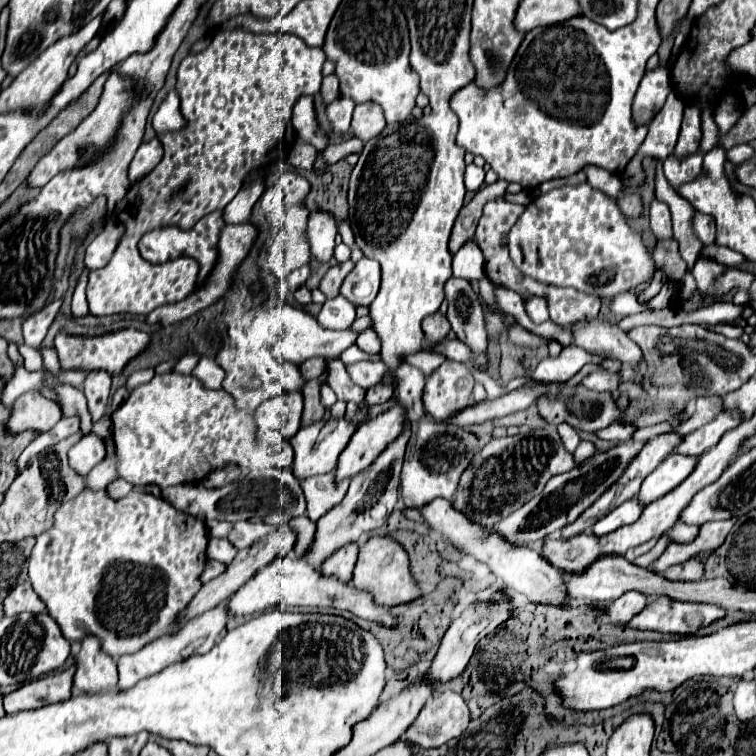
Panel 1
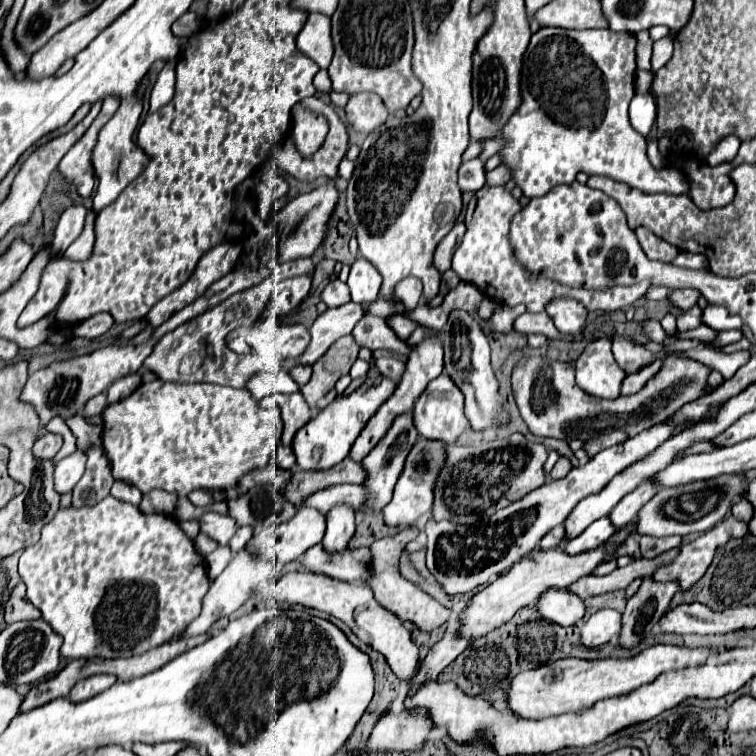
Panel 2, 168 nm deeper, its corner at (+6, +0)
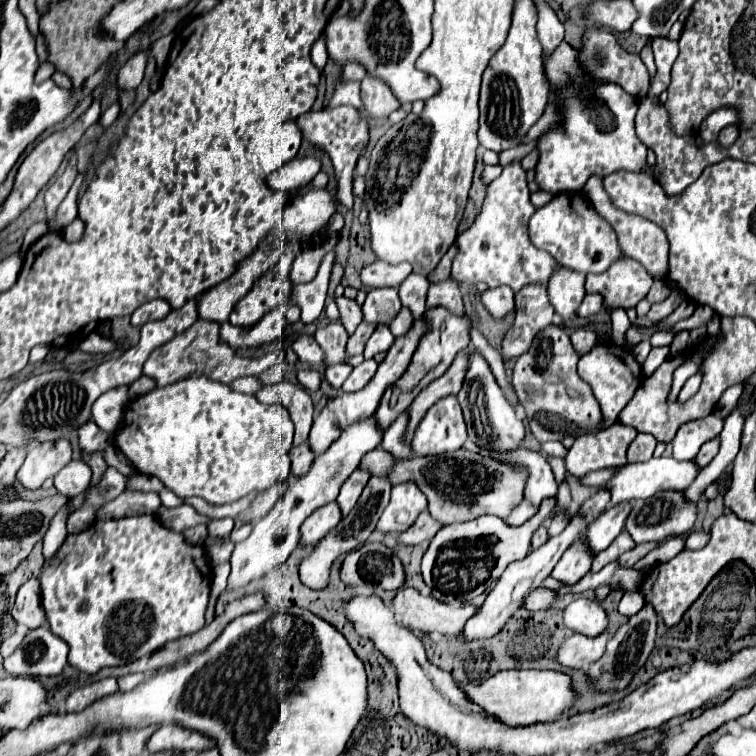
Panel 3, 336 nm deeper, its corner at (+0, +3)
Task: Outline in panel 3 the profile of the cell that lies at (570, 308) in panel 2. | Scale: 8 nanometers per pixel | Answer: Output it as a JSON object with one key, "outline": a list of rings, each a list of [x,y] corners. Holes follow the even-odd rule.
{"outline":[[[567,268],[555,272],[547,284],[549,300],[555,314],[567,322],[577,318],[577,310],[585,298],[585,276]]]}

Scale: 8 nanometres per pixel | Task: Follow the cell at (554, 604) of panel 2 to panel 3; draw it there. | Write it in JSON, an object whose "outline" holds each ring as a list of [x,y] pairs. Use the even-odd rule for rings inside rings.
{"outline":[[[579,598],[571,602],[563,610],[563,622],[573,632],[579,632],[585,636],[597,636],[609,626],[605,610],[595,600],[587,600],[587,598]]]}

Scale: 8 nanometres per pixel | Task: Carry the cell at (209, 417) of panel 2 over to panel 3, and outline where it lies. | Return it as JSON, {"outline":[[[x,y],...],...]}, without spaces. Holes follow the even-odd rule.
{"outline":[[[207,376],[183,378],[163,388],[137,396],[129,402],[121,426],[113,434],[113,446],[119,448],[133,468],[145,476],[157,476],[163,486],[181,498],[201,496],[211,504],[227,504],[253,490],[267,490],[277,480],[289,476],[289,448],[293,424],[283,406],[265,406],[255,396],[231,390],[231,386],[207,380]]]}

